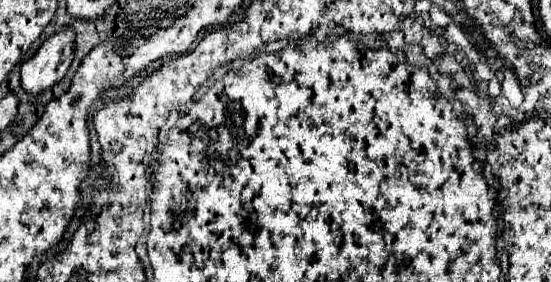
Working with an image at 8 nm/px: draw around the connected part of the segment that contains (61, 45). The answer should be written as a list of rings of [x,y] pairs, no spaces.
[[[62,28],[60,32],[46,38],[38,52],[20,68],[22,88],[30,94],[38,94],[60,82],[70,68],[72,50],[74,50],[72,28]]]

